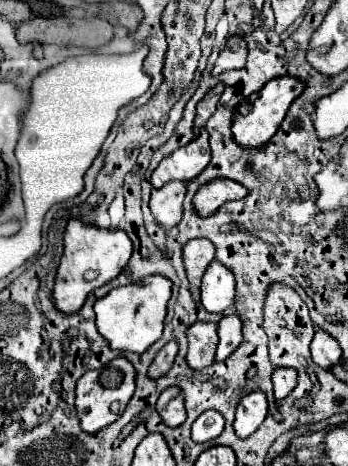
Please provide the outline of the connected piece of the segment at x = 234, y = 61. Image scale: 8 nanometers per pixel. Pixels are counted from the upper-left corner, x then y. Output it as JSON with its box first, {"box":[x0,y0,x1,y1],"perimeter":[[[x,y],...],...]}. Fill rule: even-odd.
{"box":[213,35,247,75],"perimeter":[[[231,35],[225,49],[219,53],[217,63],[213,67],[213,75],[221,75],[223,71],[229,69],[241,69],[247,59],[247,43],[241,35]]]}

